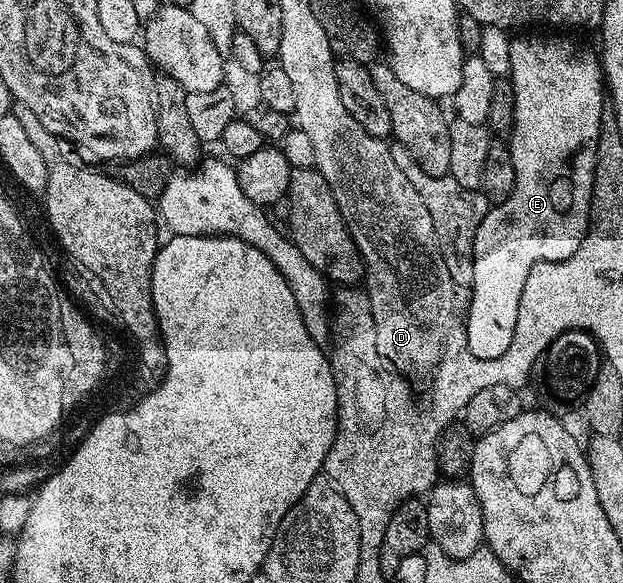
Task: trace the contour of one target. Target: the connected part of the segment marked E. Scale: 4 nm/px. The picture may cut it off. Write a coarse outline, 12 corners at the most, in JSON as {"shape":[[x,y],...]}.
{"shape":[[512,38],[516,183],[474,236],[466,345],[501,358],[530,268],[588,230],[595,49]]}

